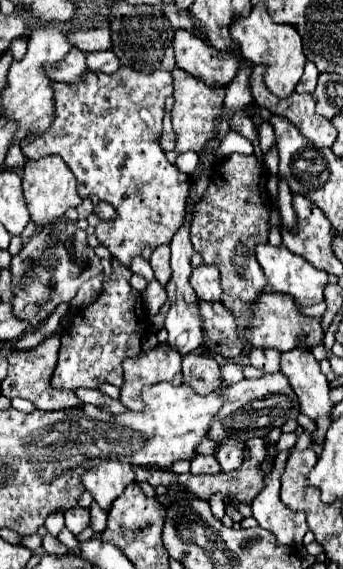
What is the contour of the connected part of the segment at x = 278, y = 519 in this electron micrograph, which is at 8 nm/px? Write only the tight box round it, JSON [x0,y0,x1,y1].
[253,451,307,548]

